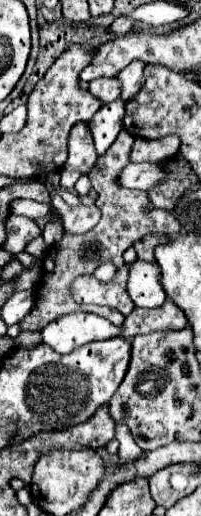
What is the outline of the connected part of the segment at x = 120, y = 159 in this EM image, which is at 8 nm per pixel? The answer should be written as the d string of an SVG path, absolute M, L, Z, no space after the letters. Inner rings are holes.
M123 130L117 136L117 140L111 144L111 148L103 156L99 156L95 166L91 168L89 178L92 188L99 192L97 208L101 210L101 220L87 234L75 236L75 234L63 232L63 238L51 246L51 250L47 252L47 258L45 258L45 264L43 264L43 276L41 276L41 284L39 284L39 292L37 292L37 300L33 304L33 310L19 322L19 328L23 332L39 332L53 318L67 314L67 312L77 311L96 313L108 318L114 325L122 326L125 317L115 309L107 306L77 304L69 294L71 282L81 274L93 274L95 268L107 260L113 262L117 268L121 268L123 252L135 240L143 238L147 232L177 234L181 230L179 222L175 220L175 216L171 212L163 212L163 210L155 210L155 208L151 212L145 212L145 206L149 206L149 200L147 200L147 194L143 190L127 190L127 188L119 188L119 184L115 184L115 174L121 172L121 168L129 162L131 146L133 146L133 136L127 130Z

